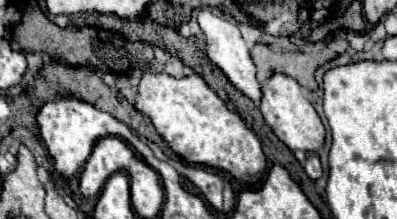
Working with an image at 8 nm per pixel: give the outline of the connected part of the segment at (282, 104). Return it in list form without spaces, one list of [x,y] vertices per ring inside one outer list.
[[[273,74],[267,82],[261,84],[261,102],[259,110],[267,122],[267,126],[273,130],[273,134],[291,150],[303,150],[303,152],[317,152],[325,144],[325,128],[315,112],[313,104],[307,98],[307,92],[297,80],[285,74]]]

